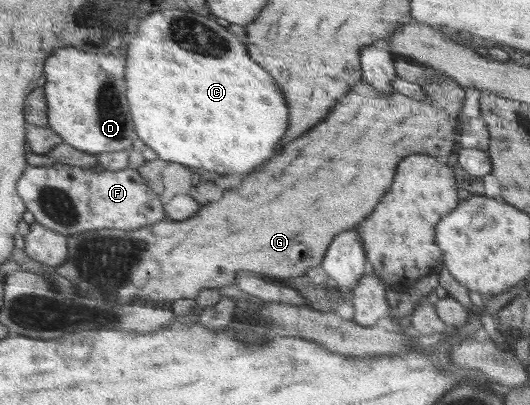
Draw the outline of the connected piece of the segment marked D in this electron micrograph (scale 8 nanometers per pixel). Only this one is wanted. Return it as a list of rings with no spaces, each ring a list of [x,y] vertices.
[[[75,47],[60,49],[48,61],[47,82],[44,91],[47,98],[49,126],[68,145],[100,154],[130,150],[137,139],[126,99],[124,69],[126,57],[120,51],[110,55],[92,55]]]

